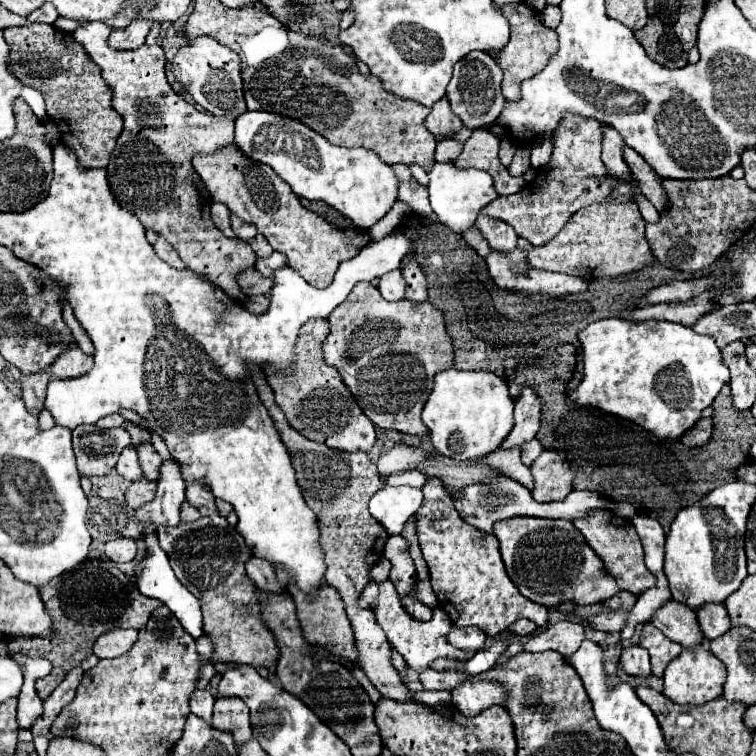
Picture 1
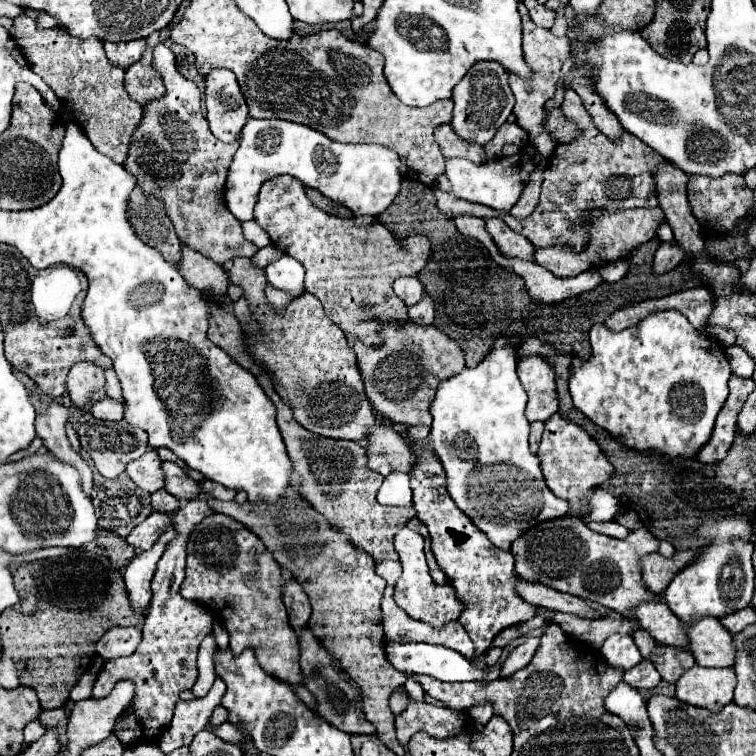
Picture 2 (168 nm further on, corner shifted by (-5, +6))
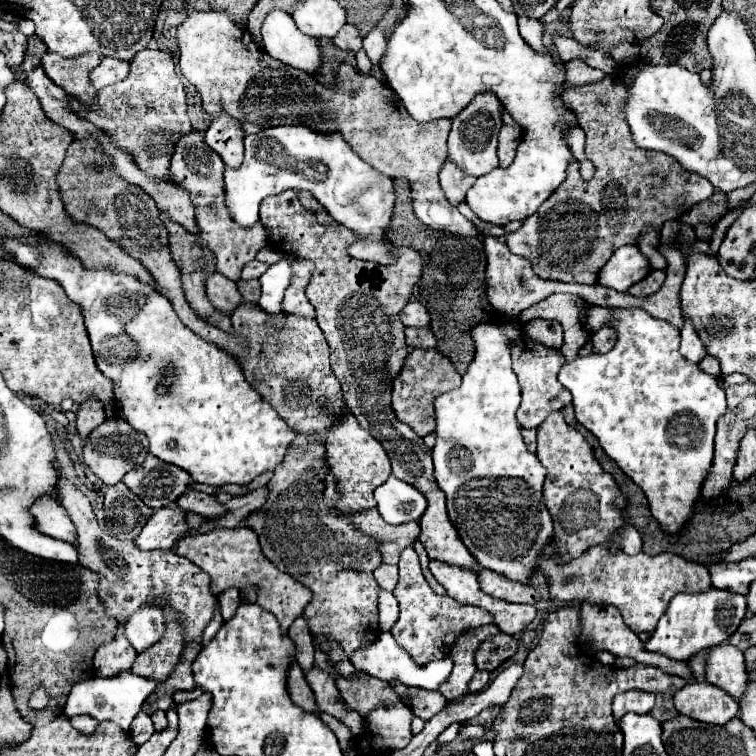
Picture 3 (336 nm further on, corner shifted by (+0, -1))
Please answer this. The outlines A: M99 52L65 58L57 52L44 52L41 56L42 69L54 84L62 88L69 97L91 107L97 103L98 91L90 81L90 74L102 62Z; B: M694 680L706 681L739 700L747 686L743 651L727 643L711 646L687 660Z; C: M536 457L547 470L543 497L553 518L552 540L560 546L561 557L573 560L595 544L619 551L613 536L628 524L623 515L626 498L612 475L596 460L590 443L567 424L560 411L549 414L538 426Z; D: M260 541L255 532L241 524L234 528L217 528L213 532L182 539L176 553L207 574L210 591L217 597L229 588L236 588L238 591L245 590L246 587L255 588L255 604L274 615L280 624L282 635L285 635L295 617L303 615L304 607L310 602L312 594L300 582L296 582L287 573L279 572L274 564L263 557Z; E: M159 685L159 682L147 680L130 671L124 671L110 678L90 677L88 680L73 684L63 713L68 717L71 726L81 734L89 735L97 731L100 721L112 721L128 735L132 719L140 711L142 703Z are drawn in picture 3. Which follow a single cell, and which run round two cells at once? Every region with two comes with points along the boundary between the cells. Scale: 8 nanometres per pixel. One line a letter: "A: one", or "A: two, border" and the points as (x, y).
A: one
B: two, border (706, 650), (704, 662), (705, 680)
C: one
D: one
E: two, border (69, 719), (73, 715), (88, 713), (99, 721)

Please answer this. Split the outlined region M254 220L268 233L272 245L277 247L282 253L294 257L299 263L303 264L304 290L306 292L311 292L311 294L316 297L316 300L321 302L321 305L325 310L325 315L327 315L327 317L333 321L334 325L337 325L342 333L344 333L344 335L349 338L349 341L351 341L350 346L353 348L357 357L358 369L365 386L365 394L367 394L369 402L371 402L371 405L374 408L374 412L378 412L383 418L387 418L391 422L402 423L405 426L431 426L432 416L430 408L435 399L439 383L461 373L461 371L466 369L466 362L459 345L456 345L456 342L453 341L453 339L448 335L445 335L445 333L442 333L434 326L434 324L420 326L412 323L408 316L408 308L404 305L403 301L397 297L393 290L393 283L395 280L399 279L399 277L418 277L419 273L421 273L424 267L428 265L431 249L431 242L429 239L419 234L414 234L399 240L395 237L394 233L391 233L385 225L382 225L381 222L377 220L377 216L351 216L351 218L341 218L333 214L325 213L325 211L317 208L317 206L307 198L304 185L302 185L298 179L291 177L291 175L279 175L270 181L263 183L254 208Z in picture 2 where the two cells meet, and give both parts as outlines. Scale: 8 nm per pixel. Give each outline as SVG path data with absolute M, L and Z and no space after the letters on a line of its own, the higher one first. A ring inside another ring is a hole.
M279 175L263 183L254 208L254 220L268 233L272 245L303 264L304 290L321 302L325 315L349 341L360 341L367 347L380 347L386 324L403 327L410 320L408 308L397 297L393 283L399 277L418 277L428 265L431 242L427 237L414 234L399 240L377 220L377 216L341 218L325 213L307 198L304 185L291 175Z
M411 320L403 327L394 323L386 324L382 331L382 339L383 345L380 347L367 347L360 341L351 341L350 344L357 357L358 369L365 386L365 394L367 394L374 412L378 412L383 418L387 418L391 422L402 423L405 426L431 426L430 408L439 383L466 369L466 362L459 345L456 345L453 339L442 333L434 324L420 326L412 323Z

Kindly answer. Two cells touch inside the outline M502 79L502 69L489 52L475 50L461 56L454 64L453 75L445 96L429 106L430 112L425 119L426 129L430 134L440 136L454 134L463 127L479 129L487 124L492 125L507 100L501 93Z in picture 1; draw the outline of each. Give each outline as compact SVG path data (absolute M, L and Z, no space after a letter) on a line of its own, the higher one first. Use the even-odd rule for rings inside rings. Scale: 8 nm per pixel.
M475 50L457 60L445 96L464 127L479 129L487 124L492 125L498 118L507 100L501 93L502 79L502 69L489 52Z
M446 96L429 106L429 109L430 112L426 116L425 126L430 134L434 134L434 136L454 134L455 131L464 127L462 120L452 111Z

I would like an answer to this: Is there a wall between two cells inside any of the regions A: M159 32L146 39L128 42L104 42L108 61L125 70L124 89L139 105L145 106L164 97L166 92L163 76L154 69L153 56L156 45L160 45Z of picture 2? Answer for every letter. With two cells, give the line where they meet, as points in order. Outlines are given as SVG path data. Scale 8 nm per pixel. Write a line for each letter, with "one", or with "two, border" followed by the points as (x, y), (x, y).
A: two, border (145, 39), (145, 47), (140, 57), (125, 70)

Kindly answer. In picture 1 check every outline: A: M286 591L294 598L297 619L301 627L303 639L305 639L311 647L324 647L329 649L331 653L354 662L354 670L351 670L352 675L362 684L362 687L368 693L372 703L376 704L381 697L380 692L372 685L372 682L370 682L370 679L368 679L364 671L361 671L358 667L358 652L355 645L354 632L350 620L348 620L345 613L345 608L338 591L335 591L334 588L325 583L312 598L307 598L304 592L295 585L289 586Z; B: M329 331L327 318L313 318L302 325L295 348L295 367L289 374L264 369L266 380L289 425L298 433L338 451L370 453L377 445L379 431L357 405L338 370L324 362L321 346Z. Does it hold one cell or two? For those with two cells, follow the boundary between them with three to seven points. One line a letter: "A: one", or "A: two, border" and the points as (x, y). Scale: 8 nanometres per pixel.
A: one
B: one

